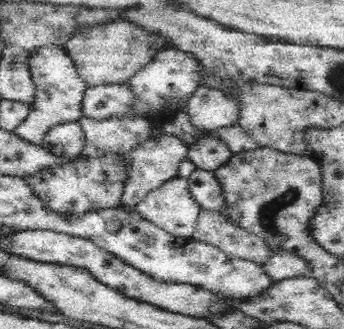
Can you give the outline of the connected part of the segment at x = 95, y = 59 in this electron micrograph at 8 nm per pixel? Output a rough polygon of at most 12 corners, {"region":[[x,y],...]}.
{"region":[[116,17],[64,46],[87,87],[126,84],[167,37]]}

